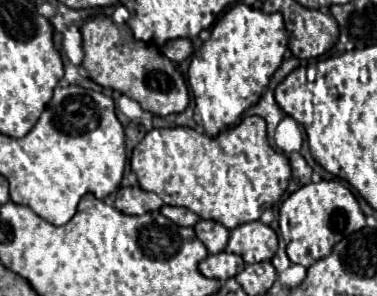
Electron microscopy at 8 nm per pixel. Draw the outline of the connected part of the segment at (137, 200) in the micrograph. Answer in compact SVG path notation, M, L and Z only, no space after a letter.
M120 187L114 199L114 207L126 215L144 215L160 209L164 203L156 193L140 187Z

